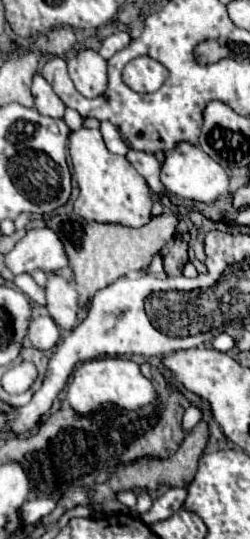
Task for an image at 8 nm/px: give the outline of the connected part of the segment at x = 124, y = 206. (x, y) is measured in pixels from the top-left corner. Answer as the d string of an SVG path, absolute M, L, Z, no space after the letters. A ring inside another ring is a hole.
M76 130L68 140L72 168L80 186L74 212L88 222L120 222L124 226L142 226L150 220L152 198L146 180L124 158L106 150L100 130Z

